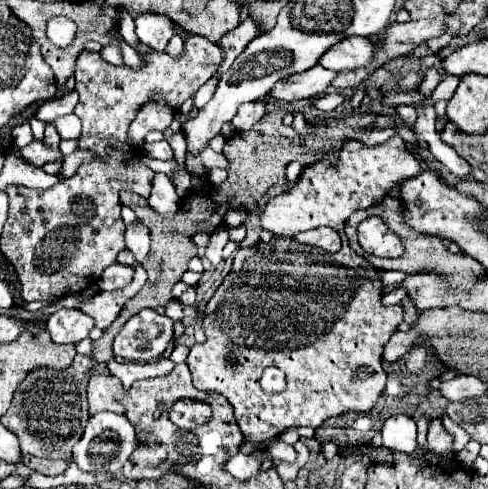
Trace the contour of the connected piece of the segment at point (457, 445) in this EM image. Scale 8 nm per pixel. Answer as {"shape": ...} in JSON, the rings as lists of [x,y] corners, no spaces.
{"shape":[[[442,417],[442,425],[444,425],[444,429],[454,437],[454,453],[462,451],[464,445],[470,441],[470,435],[468,435],[460,425],[456,425],[454,421],[450,421],[448,417]]]}

